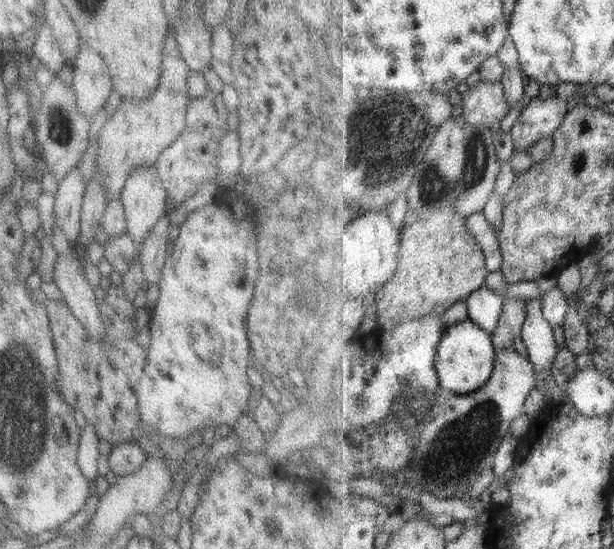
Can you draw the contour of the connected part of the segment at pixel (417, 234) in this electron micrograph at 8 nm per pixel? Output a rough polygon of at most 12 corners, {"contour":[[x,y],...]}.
{"contour":[[414,214],[372,330],[443,315],[485,286],[467,215]]}

